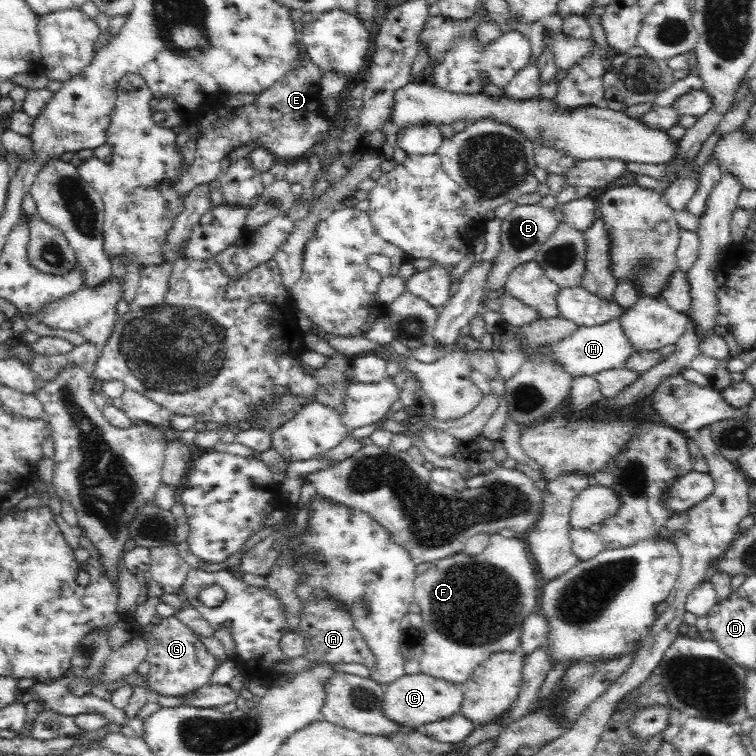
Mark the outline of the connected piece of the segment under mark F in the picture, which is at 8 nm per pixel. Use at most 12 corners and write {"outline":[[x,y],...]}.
{"outline":[[488,534],[413,584],[419,672],[463,685],[517,650],[541,582],[522,536]]}

